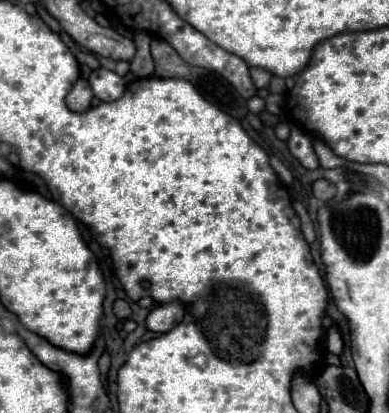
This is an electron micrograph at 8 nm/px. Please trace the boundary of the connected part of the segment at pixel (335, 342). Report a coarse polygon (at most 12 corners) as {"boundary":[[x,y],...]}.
{"boundary":[[335,326],[329,330],[327,348],[341,354],[343,340]]}

